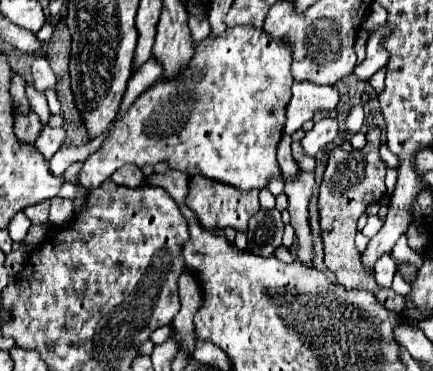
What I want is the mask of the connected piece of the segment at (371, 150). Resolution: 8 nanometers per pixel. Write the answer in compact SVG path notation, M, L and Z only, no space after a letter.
M369 129L367 131L367 145L361 149L363 163L351 165L351 169L333 171L331 169L331 153L329 163L323 175L321 191L319 191L319 209L321 209L321 227L323 227L323 245L325 245L325 265L335 273L339 285L345 289L365 289L371 291L379 303L383 303L389 311L401 313L405 307L405 299L393 291L383 291L373 281L373 273L365 271L365 267L359 261L359 251L355 249L355 231L357 231L357 219L365 213L365 209L385 197L385 171L387 165L381 161L379 155L381 147L381 129Z

